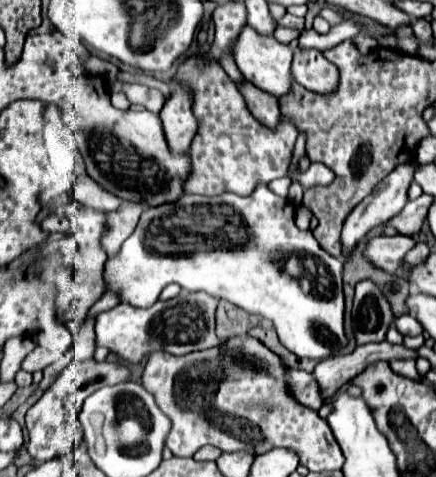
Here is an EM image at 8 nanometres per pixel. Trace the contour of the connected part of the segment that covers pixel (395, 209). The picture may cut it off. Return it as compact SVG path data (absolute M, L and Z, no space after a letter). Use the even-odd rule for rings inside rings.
M414 161L414 163L402 163L400 167L396 167L388 177L384 177L384 179L376 185L376 189L368 195L368 199L360 201L360 205L356 205L356 207L350 211L348 219L344 221L344 229L342 229L344 257L350 255L350 251L354 249L354 245L356 245L358 241L364 241L364 239L368 237L368 231L370 231L372 227L376 227L376 225L388 221L390 217L394 217L394 215L398 215L398 213L402 211L402 207L408 203L408 187L410 187L410 183L414 181L414 173L416 173L418 167L420 167L420 163L416 163L416 161Z

